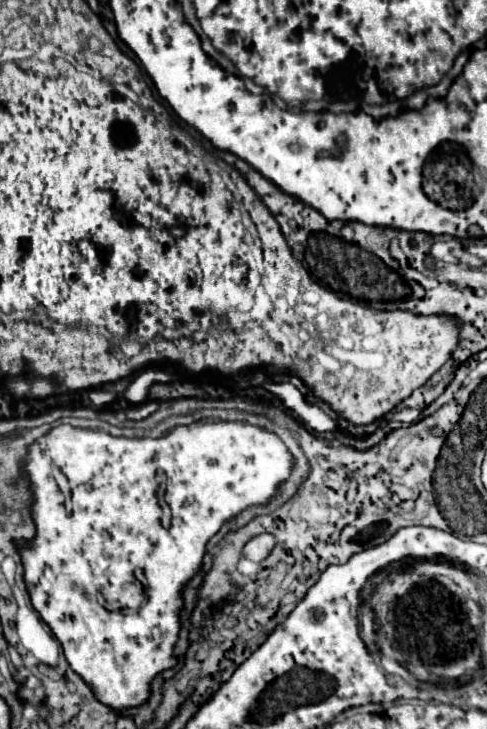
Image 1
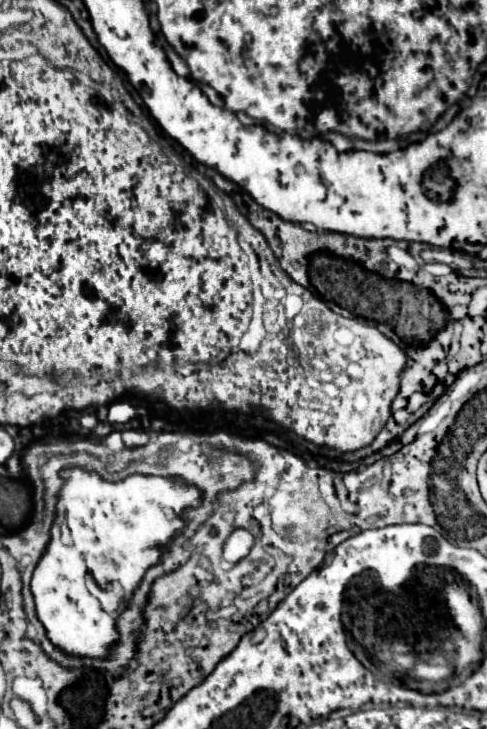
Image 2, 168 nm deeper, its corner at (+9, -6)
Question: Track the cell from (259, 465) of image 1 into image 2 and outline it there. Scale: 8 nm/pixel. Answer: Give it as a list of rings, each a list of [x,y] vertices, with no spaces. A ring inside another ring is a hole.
[[[82,467],[62,471],[62,477],[64,487],[52,525],[52,537],[32,575],[36,613],[50,641],[62,651],[76,657],[106,657],[108,649],[118,641],[114,627],[118,615],[106,613],[102,603],[88,591],[84,583],[86,571],[90,571],[100,585],[112,585],[112,581],[116,581],[126,593],[132,593],[146,569],[160,561],[156,547],[166,545],[184,527],[180,513],[184,507],[196,507],[200,503],[200,491],[166,477],[144,475],[130,475],[118,483],[106,483],[96,473],[88,473]],[[164,507],[170,507],[176,517],[166,519]]]

